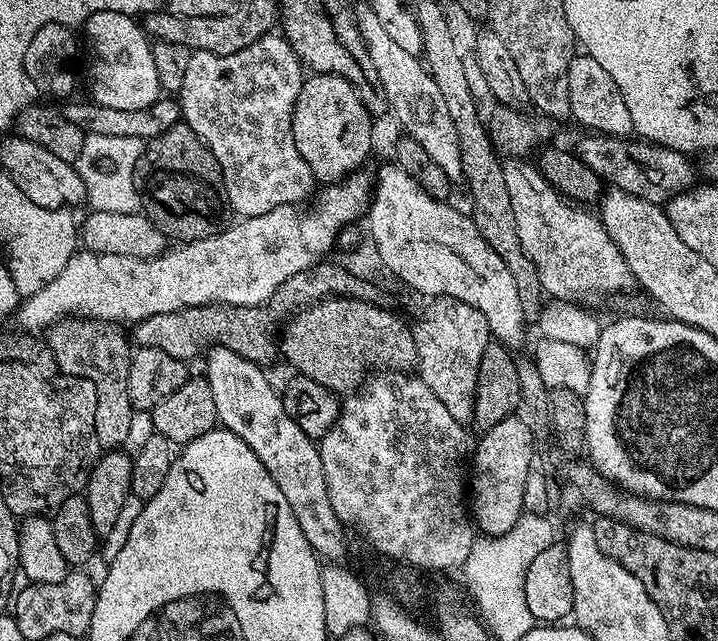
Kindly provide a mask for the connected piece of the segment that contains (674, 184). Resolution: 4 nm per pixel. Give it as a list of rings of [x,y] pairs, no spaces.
[[[584,134],[574,145],[574,151],[582,162],[586,162],[586,166],[590,166],[590,170],[594,170],[594,174],[600,176],[605,185],[661,206],[667,205],[669,200],[697,183],[697,165],[695,168],[685,153],[663,148],[643,138]]]

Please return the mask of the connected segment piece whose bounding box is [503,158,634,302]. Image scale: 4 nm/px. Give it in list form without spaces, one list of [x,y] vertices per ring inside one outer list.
[[[508,158],[503,168],[519,241],[538,270],[543,291],[549,297],[572,302],[578,298],[575,296],[612,296],[633,287],[630,266],[609,238],[599,215],[587,207],[573,206],[549,184],[535,163],[528,162]]]

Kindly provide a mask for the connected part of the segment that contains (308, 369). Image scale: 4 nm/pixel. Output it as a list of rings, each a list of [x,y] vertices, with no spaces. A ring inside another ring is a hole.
[[[331,296],[328,299],[320,300],[316,304],[311,304],[308,307],[301,309],[283,325],[282,335],[278,340],[279,355],[281,357],[284,355],[285,358],[288,359],[289,366],[296,368],[292,370],[295,370],[299,375],[310,378],[322,386],[326,386],[331,392],[337,394],[351,394],[364,383],[366,377],[373,370],[412,370],[416,368],[416,347],[414,346],[414,334],[412,333],[412,328],[410,327],[409,321],[407,324],[402,317],[395,316],[392,311],[393,309],[391,307],[380,307],[371,304],[370,302],[355,300],[352,297]]]

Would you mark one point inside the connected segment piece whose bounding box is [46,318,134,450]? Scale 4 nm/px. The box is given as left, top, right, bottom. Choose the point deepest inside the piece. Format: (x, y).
(98, 350)

